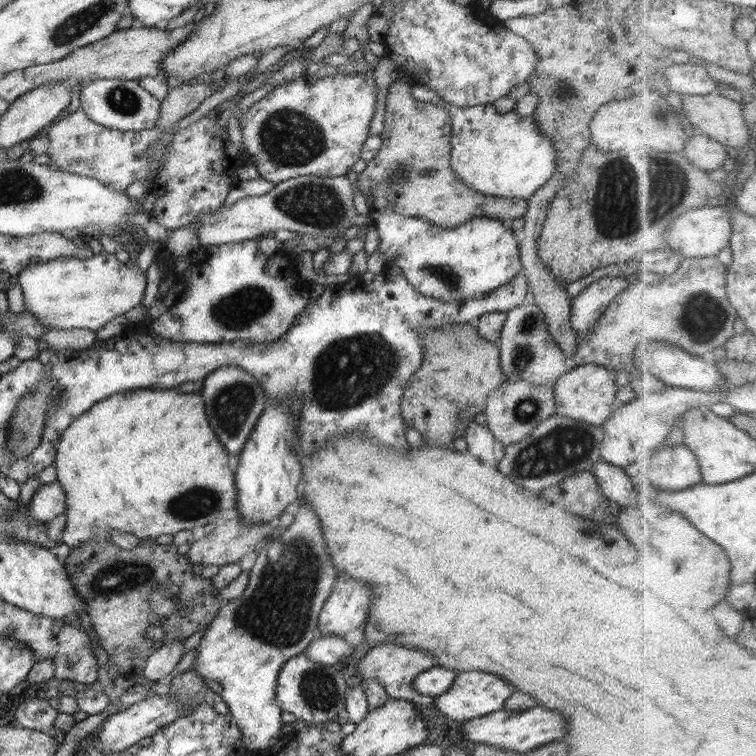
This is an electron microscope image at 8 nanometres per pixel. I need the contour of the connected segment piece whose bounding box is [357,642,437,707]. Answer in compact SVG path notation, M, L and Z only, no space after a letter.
M386 642L374 646L359 660L357 664L358 673L365 680L373 679L378 681L383 687L388 696L394 700L411 700L414 704L420 704L428 707L433 705L433 697L416 692L413 688L413 681L418 674L432 667L436 667L435 658L425 650L416 648L408 648L400 646L394 642Z

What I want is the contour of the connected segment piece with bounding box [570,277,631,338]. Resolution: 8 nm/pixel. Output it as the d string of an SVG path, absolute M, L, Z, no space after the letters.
M624 277L599 278L572 299L570 322L579 338L598 322L605 308L628 288L630 281Z

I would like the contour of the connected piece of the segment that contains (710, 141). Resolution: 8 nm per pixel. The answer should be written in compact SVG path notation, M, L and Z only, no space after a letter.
M702 132L692 134L691 141L687 144L684 153L696 166L707 171L722 168L728 162L728 158L731 158L731 154L723 142Z

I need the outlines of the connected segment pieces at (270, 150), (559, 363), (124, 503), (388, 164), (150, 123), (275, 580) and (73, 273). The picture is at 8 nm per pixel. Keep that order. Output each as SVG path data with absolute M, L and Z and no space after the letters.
M372 71L325 78L304 76L274 87L241 116L239 124L248 164L254 164L264 180L276 185L305 174L344 176L361 158L365 140L369 137L370 120L376 112L378 89Z
M518 305L507 312L498 338L500 366L507 374L507 382L525 380L530 384L554 385L572 367L560 346L553 339L545 316L538 305Z
M142 389L127 390L98 402L88 412L74 420L67 430L62 432L60 440L56 445L56 467L57 481L65 492L66 499L66 526L63 531L62 543L72 547L80 547L84 543L94 539L98 535L107 535L108 531L120 530L132 534L138 539L156 540L162 535L175 535L183 530L191 530L197 526L204 527L207 524L215 524L216 518L224 510L230 510L237 506L237 490L235 487L234 462L228 455L225 446L220 443L212 427L208 424L208 418L204 414L204 400L201 394L182 394L175 389Z
M400 79L392 82L388 87L388 95L386 96L386 112L384 118L384 131L380 134L382 139L382 146L378 151L378 154L367 162L366 168L364 168L363 172L359 174L357 180L357 190L363 192L363 195L366 197L368 201L368 205L370 205L370 209L373 211L377 211L378 213L382 214L400 214L406 217L412 218L423 218L428 222L431 222L434 226L441 226L441 227L454 227L460 226L473 218L478 217L488 217L494 218L496 220L515 220L517 218L523 218L524 214L526 214L526 210L528 210L528 201L526 198L500 198L500 197L493 197L493 196L486 196L485 194L480 194L475 190L472 190L469 186L466 186L460 179L457 174L451 169L449 160L450 160L450 153L452 150L451 147L451 118L449 112L442 108L441 106L436 106L430 103L421 103L418 102L411 93L411 85L412 83L402 81Z
M99 79L90 81L79 92L79 106L85 115L109 129L145 131L159 123L161 100L140 86L139 81Z
M301 497L295 506L297 512L294 522L286 530L277 532L258 549L246 589L241 596L221 605L216 618L209 624L198 644L193 662L196 673L208 682L211 690L220 694L227 704L230 716L242 731L243 745L248 753L269 749L282 736L280 728L283 725L283 710L276 704L275 699L280 670L287 660L304 653L313 641L320 611L329 594L332 594L336 580L336 570L324 546L326 542L320 532L316 514L312 514L309 504L305 504Z
M104 252L92 255L90 258L60 257L48 262L30 265L18 274L18 284L22 288L24 306L43 324L58 330L72 330L73 328L87 328L100 330L102 326L116 316L125 314L131 308L141 305L146 288L146 274L138 265L132 265L123 254Z

